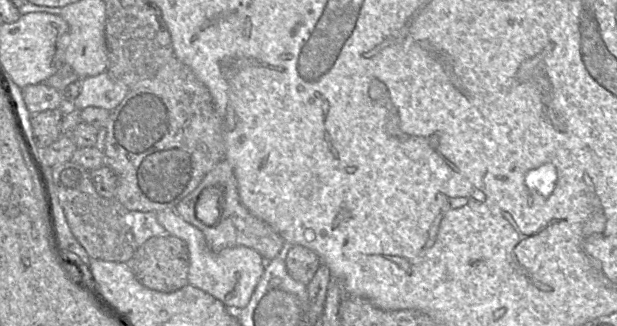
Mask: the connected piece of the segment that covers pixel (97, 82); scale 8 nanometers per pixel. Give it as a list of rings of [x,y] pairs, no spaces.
[[[104,71],[96,76],[81,78],[81,92],[75,100],[64,99],[62,91],[62,102],[58,109],[64,113],[71,112],[75,109],[83,110],[86,107],[94,106],[104,108],[111,112],[123,100],[128,91],[129,87],[127,85],[111,78],[109,73]]]

